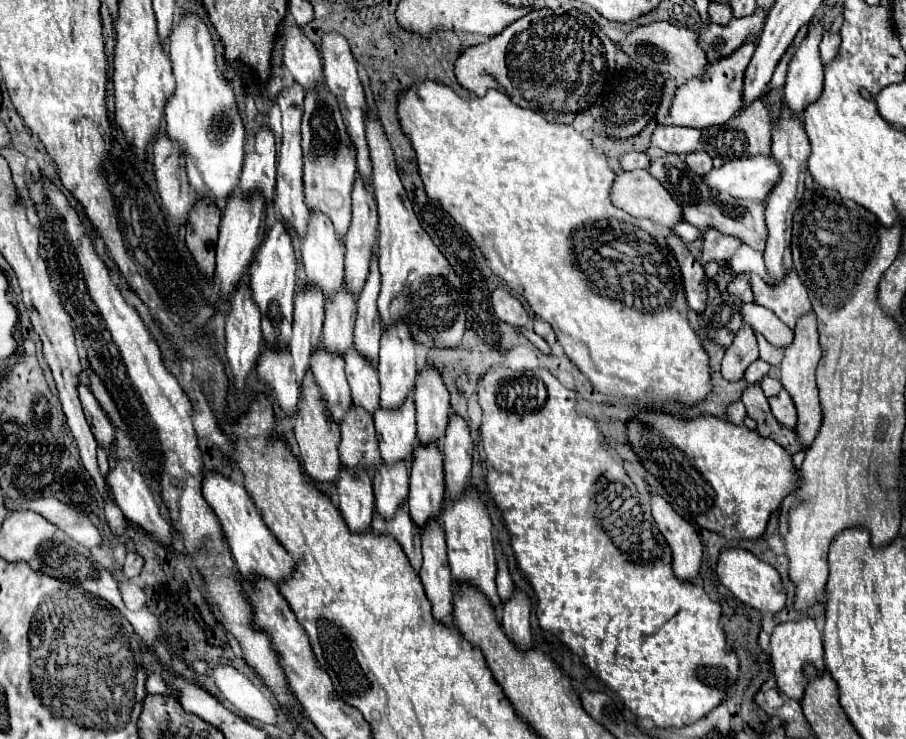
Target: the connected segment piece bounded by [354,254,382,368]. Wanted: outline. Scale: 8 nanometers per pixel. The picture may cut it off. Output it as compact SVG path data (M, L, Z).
M374 254L370 276L364 284L364 290L358 298L358 314L356 314L356 328L354 328L354 344L364 358L376 368L378 366L378 350L380 350L380 318L376 310L376 300L380 292L380 272L378 272L378 258Z

